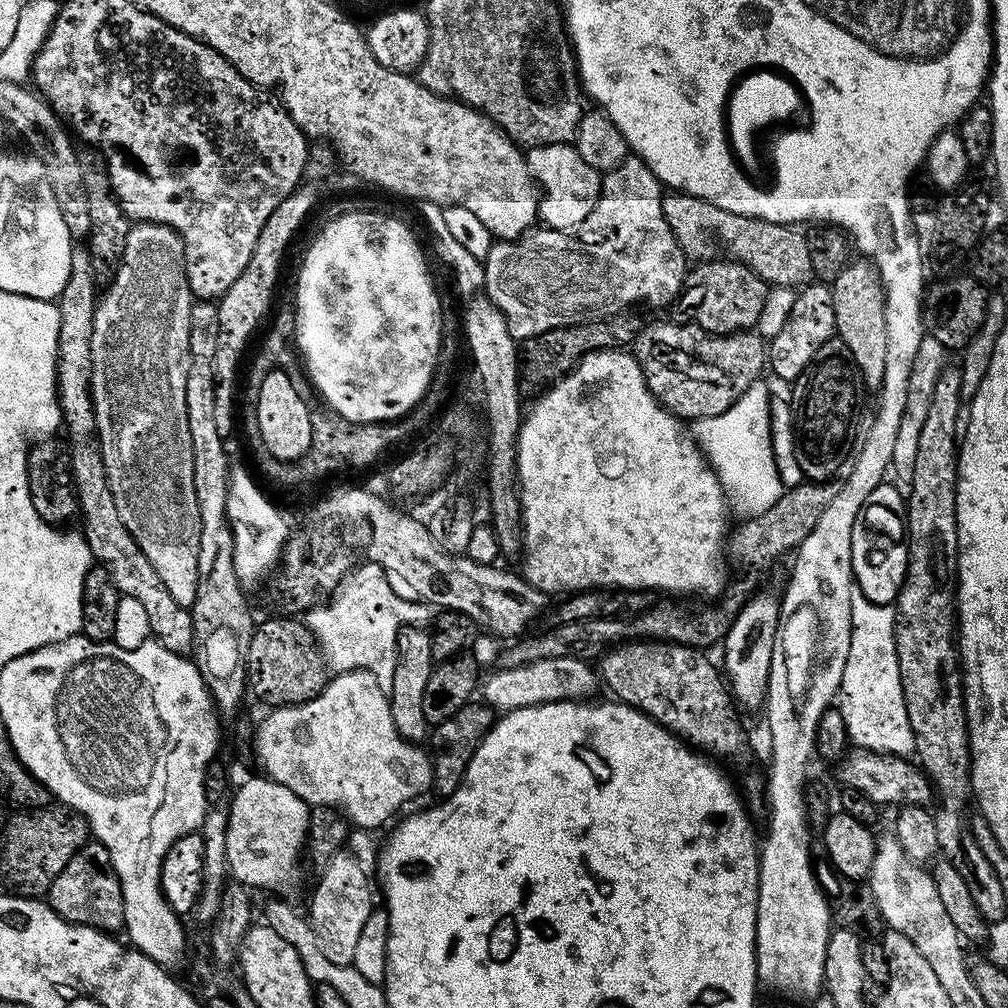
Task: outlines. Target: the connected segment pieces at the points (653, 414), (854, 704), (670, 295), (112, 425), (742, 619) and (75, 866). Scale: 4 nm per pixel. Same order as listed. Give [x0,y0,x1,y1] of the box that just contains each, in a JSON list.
[[516,350,730,596],[836,582,916,757],[482,158,690,342],[90,222,200,609],[722,595,780,708],[46,842,124,934]]

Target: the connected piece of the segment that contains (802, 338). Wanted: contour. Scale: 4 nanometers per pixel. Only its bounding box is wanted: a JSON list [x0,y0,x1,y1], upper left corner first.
[767,283,836,381]

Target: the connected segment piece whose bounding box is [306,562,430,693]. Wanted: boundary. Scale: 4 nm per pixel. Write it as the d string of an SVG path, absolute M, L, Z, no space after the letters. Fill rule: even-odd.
M376 564L355 567L344 577L342 587L322 602L307 611L306 623L311 629L327 669L334 674L362 669L372 677L383 692L393 688L394 666L396 665L396 640L400 629L409 624L420 624L430 613L429 605L421 601L404 600L389 586L384 571Z

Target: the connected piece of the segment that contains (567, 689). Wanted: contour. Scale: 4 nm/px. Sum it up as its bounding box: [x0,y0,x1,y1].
[482,656,598,713]

